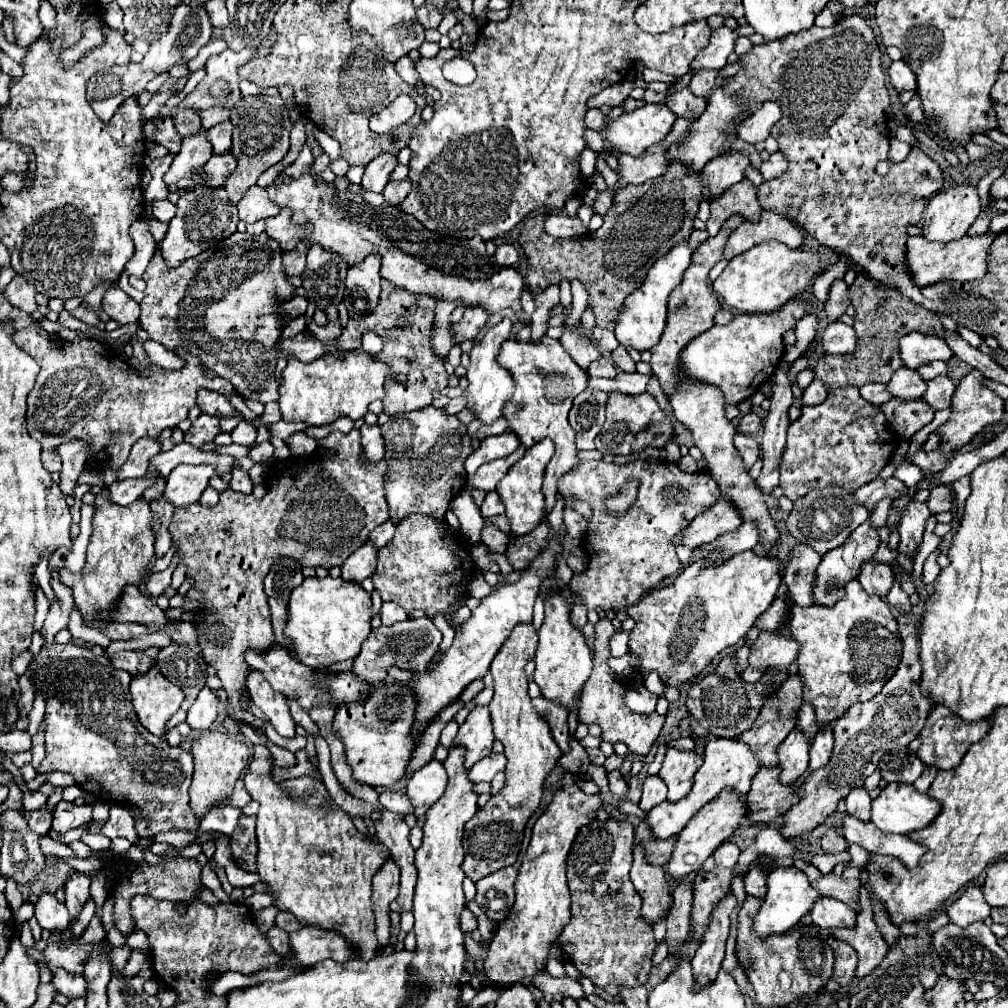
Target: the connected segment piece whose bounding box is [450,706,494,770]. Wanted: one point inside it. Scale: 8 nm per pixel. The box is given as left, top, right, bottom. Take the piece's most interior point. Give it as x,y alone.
475,735

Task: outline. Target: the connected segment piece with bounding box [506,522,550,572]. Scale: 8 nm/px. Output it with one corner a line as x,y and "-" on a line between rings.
542,522
532,532
524,534
524,536
512,534
510,528
506,530
506,534
510,538
508,548
506,548
506,558
516,572
522,572
540,554
540,550
544,550
548,546
550,528
548,528
546,522

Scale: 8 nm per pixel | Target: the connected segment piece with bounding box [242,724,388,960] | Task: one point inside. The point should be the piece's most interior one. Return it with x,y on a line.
317,866

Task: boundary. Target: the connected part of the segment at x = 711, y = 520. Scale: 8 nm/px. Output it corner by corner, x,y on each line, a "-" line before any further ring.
722,496
708,514
702,514
700,518
694,518
688,528
684,528
676,538
672,538
674,546
700,546
706,542
712,542
724,532
734,532
742,524
740,514
736,514
736,508

